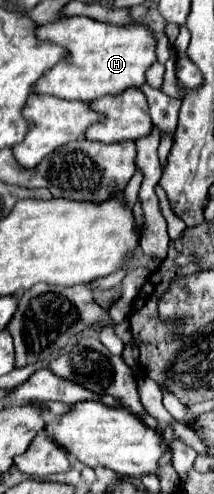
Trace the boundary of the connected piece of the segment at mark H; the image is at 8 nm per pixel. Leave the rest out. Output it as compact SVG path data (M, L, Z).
M70 16L40 26L38 36L64 46L70 52L66 60L60 60L36 82L34 92L38 94L82 102L92 102L102 96L120 96L126 88L146 84L146 70L156 62L156 38L150 28L140 22L114 26L88 16Z

